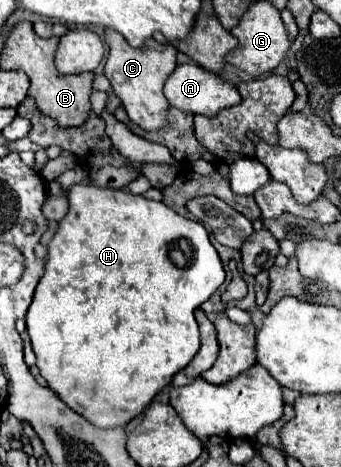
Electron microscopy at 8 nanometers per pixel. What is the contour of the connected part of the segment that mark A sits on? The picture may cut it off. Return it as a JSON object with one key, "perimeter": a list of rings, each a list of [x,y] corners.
{"perimeter":[[[179,64],[173,70],[173,74],[167,78],[163,92],[165,92],[165,96],[169,96],[171,106],[191,112],[191,114],[203,114],[203,116],[215,116],[219,110],[241,102],[241,96],[231,82],[227,82],[225,78],[221,78],[197,64]]]}

